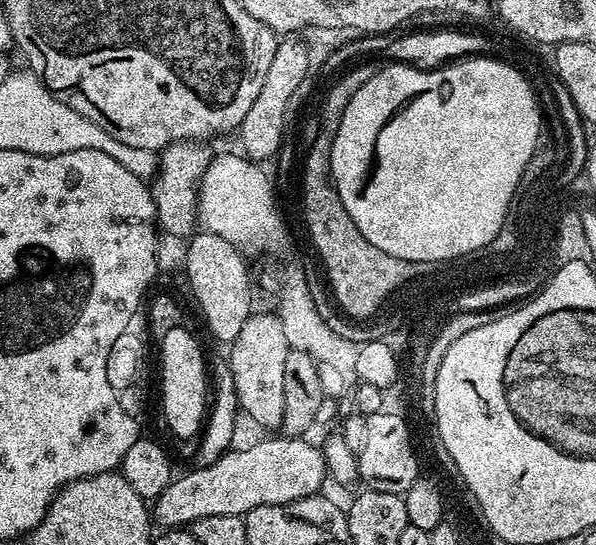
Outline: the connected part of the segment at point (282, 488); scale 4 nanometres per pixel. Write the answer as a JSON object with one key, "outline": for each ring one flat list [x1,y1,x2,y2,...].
{"outline":[[281,437,282,439,262,439,251,447,231,449,214,464,207,467,195,466,187,475,171,478,170,483,152,503,152,519,162,529,182,529,195,523,200,517,212,517,232,513,245,517,260,505,284,505,300,501,309,495,317,495,323,490,322,482,327,482,326,462,321,446,313,447,302,437]]}

